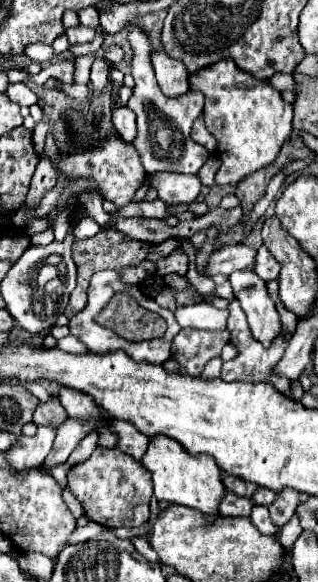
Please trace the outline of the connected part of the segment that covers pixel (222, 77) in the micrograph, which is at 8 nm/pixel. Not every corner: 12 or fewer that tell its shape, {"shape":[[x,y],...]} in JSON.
{"shape":[[223,59],[189,75],[217,185],[275,161],[291,103]]}

